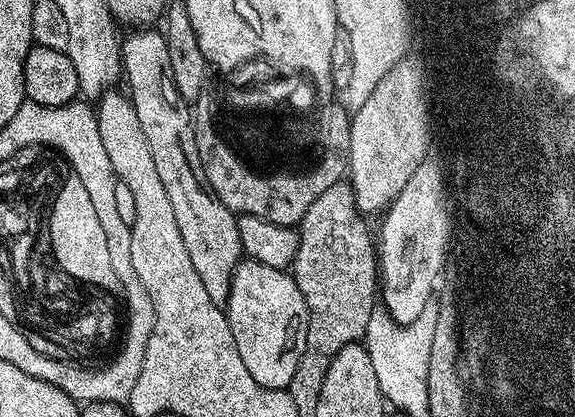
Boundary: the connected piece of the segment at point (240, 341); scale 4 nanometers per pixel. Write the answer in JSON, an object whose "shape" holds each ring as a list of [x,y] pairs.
{"shape":[[[243,260],[235,268],[231,292],[223,309],[231,324],[231,336],[235,336],[235,348],[239,348],[247,372],[251,372],[263,388],[288,388],[307,344],[309,323],[303,292],[299,292],[299,284],[295,284],[292,273]]]}

